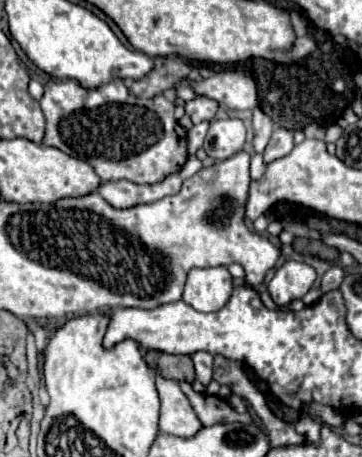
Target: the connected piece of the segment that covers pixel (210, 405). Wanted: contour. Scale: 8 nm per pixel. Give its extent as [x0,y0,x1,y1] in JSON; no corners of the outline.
[179,382,251,426]

